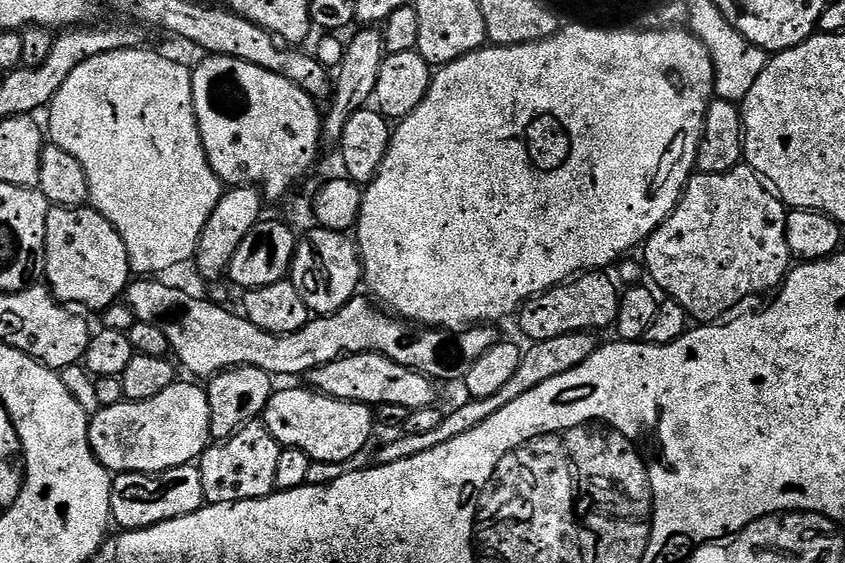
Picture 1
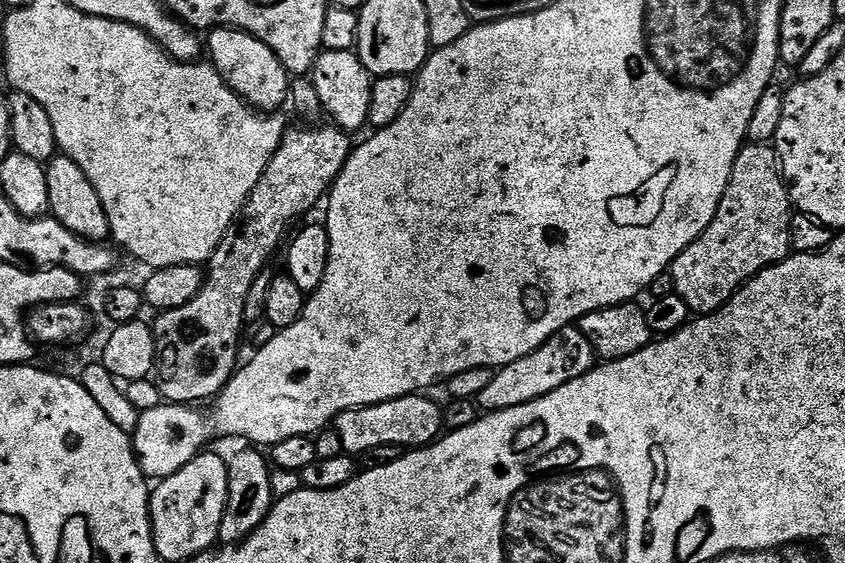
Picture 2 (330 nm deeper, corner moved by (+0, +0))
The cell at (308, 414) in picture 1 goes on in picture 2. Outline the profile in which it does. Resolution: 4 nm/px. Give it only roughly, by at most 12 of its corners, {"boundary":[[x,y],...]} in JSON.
{"boundary":[[413,394],[346,410],[345,453],[415,450],[441,439],[444,412]]}

